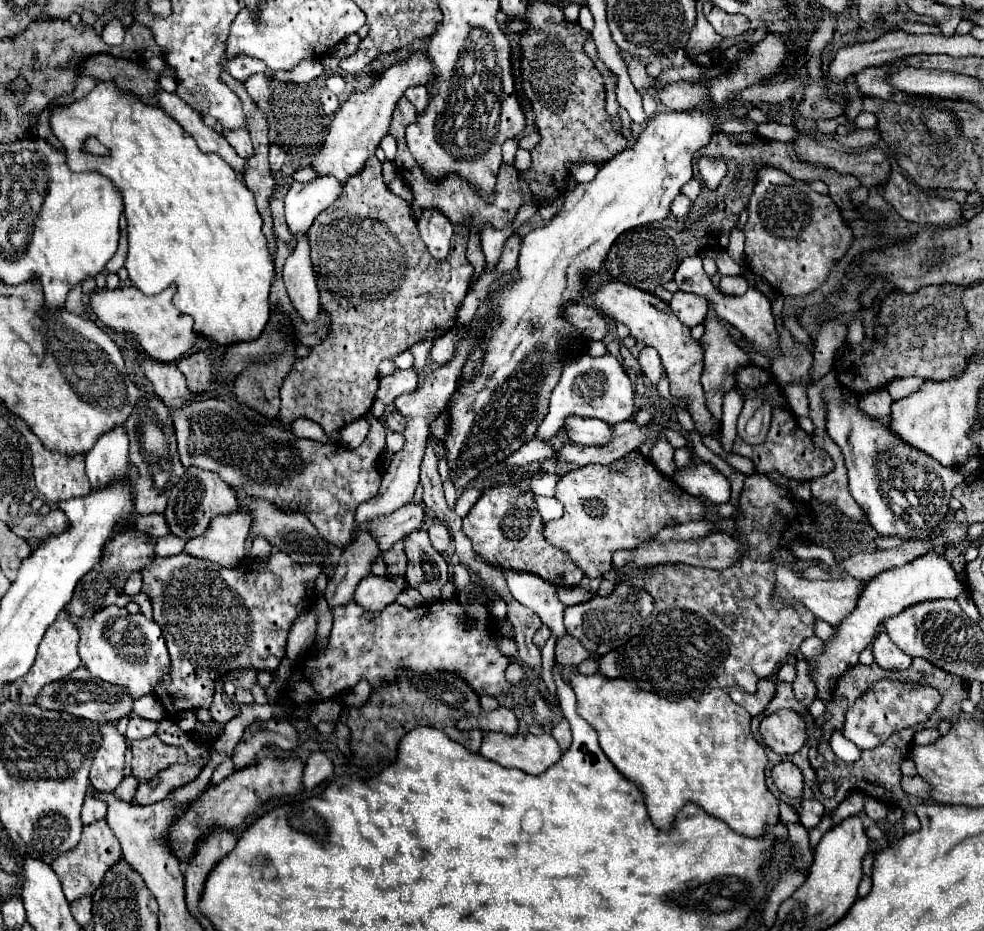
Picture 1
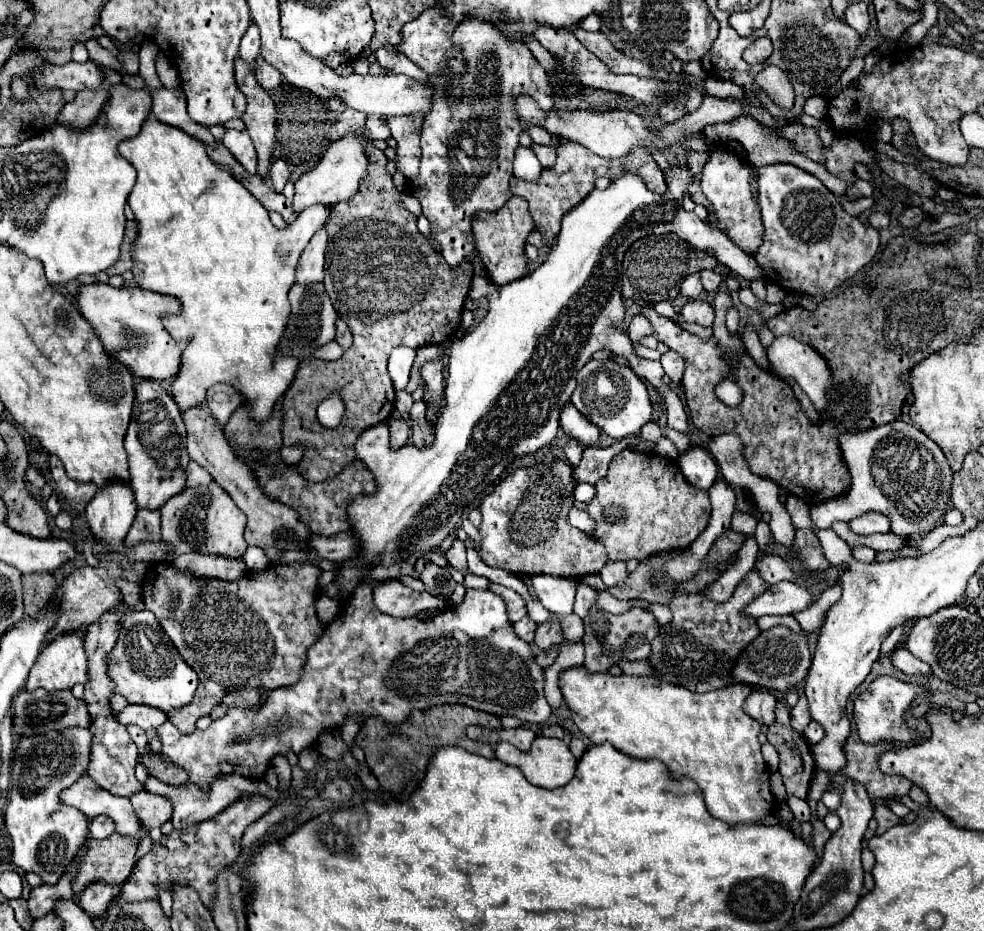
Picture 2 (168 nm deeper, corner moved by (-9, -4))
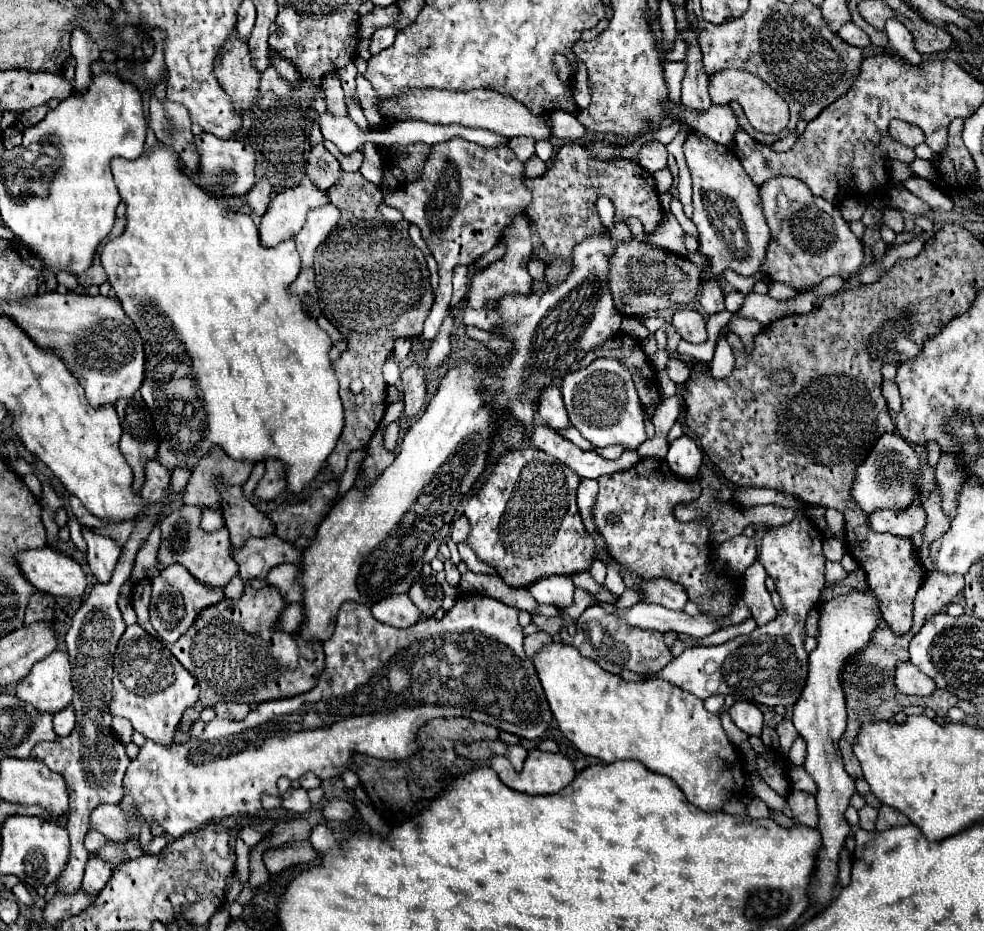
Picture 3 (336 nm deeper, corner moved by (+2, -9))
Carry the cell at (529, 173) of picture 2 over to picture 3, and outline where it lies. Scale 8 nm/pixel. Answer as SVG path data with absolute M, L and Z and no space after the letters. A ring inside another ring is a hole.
M516 137L508 141L508 147L514 151L516 159L520 163L526 163L526 159L530 155L534 155L534 139L526 139L526 137Z

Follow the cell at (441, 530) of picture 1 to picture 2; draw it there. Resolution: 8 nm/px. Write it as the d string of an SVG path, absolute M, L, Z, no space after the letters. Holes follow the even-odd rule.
M455 540L453 546L447 550L447 562L459 570L465 572L467 570L467 558L465 558L465 544L461 540Z

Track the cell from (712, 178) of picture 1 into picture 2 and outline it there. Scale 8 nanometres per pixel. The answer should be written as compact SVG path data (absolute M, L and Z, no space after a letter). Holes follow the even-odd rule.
M711 146L709 160L705 162L705 168L701 174L701 190L713 208L709 210L707 222L713 228L725 232L735 246L739 246L745 254L751 254L751 256L759 250L763 242L761 210L751 188L753 178L755 178L755 170L745 158L737 156L727 146Z

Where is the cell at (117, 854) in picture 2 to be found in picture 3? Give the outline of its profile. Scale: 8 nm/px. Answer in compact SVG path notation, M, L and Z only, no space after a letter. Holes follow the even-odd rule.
M108 841L108 845L104 845L104 849L100 849L100 851L98 851L98 853L94 853L94 855L96 855L96 857L100 857L102 861L106 861L112 869L116 869L116 867L118 867L118 865L122 865L124 861L128 861L124 845L114 843L114 841Z

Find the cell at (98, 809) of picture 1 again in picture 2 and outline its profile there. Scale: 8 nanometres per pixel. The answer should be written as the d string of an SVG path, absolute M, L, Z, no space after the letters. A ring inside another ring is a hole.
M97 816L95 820L91 820L91 826L89 826L91 838L95 838L95 840L103 840L103 838L111 836L113 830L115 830L115 824L111 824L109 816Z

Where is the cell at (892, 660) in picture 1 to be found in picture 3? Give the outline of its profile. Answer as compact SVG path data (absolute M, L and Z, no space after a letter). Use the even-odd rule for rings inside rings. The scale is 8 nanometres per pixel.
M900 661L900 665L896 665L894 679L896 687L904 695L930 695L936 689L934 681L920 673L910 661Z

